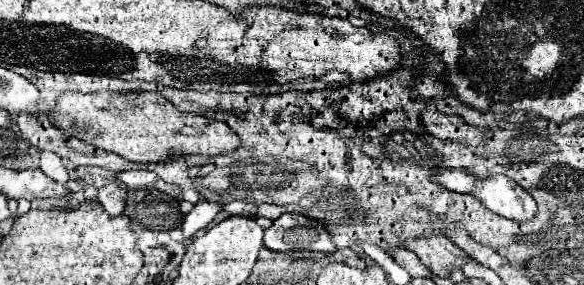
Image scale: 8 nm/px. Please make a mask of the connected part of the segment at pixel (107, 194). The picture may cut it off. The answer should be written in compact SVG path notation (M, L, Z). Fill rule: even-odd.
M112 181L110 185L100 189L98 201L110 217L122 215L124 205L126 205L126 187L122 187L118 181Z

